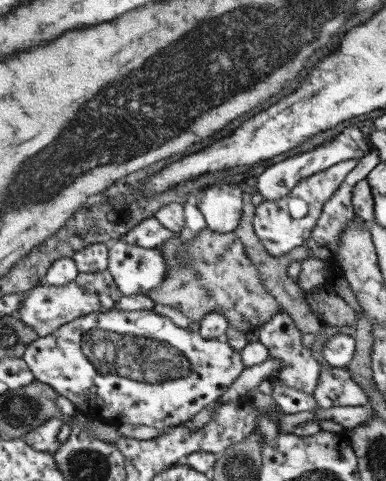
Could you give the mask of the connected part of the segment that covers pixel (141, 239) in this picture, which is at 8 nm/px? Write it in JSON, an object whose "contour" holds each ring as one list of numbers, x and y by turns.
{"contour":[[155,217,140,220,132,226,121,238,121,240,133,246,143,248,159,247,169,240,174,233,159,224]]}

